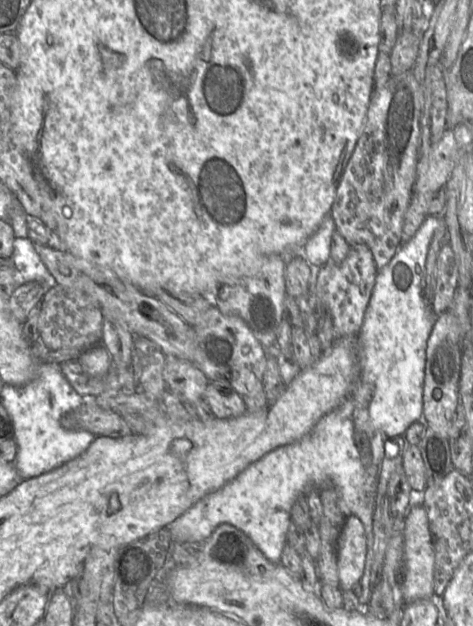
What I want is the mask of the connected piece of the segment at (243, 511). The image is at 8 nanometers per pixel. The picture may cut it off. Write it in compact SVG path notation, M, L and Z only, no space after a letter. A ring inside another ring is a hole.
M430 215L427 216L425 221L416 231L414 236L408 241L403 242L398 249L395 256L390 260L390 262L379 269L376 276L375 285L365 311L364 320L359 333L356 336L356 355L357 355L357 378L353 390L350 395L334 410L325 414L314 427L301 439L296 442L274 449L264 455L259 460L251 463L246 469L244 469L238 476L233 480L228 482L219 490L206 495L197 501L193 506L191 506L187 511L185 511L181 516L169 524L168 529L171 533L172 544L174 543L199 543L207 539L212 532L220 524L228 523L238 528L244 532L255 544L255 546L263 553L263 555L273 563L280 563L281 554L284 546L287 544L287 530L292 522L291 520L291 508L295 500L301 496L308 493L311 489L320 490L322 487L327 485L333 485L337 490L340 499L339 507L343 514L348 517L350 515L355 515L358 517L365 530L366 541L367 541L367 555L365 561L364 572L360 580L362 587L361 595L358 597L360 604L367 604L369 602L369 583L370 583L370 573L371 566L373 562L373 549L374 549L374 534L373 534L373 515L375 508L374 497L372 496L372 491L374 491L375 486L378 484L378 474L380 467L385 458L385 443L397 436L402 436L406 429L414 422L423 420L423 385L424 385L424 375L425 375L425 360L426 360L426 347L429 335L433 329L436 316L432 313L429 300L423 296L423 287L426 274L426 259L428 255L428 250L433 239L434 233L439 225L441 215Z

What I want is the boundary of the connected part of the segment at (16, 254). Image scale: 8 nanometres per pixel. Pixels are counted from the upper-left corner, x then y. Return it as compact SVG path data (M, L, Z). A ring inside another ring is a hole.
M29 238L15 239L12 260L18 270L18 285L34 281L49 290L57 284Z

